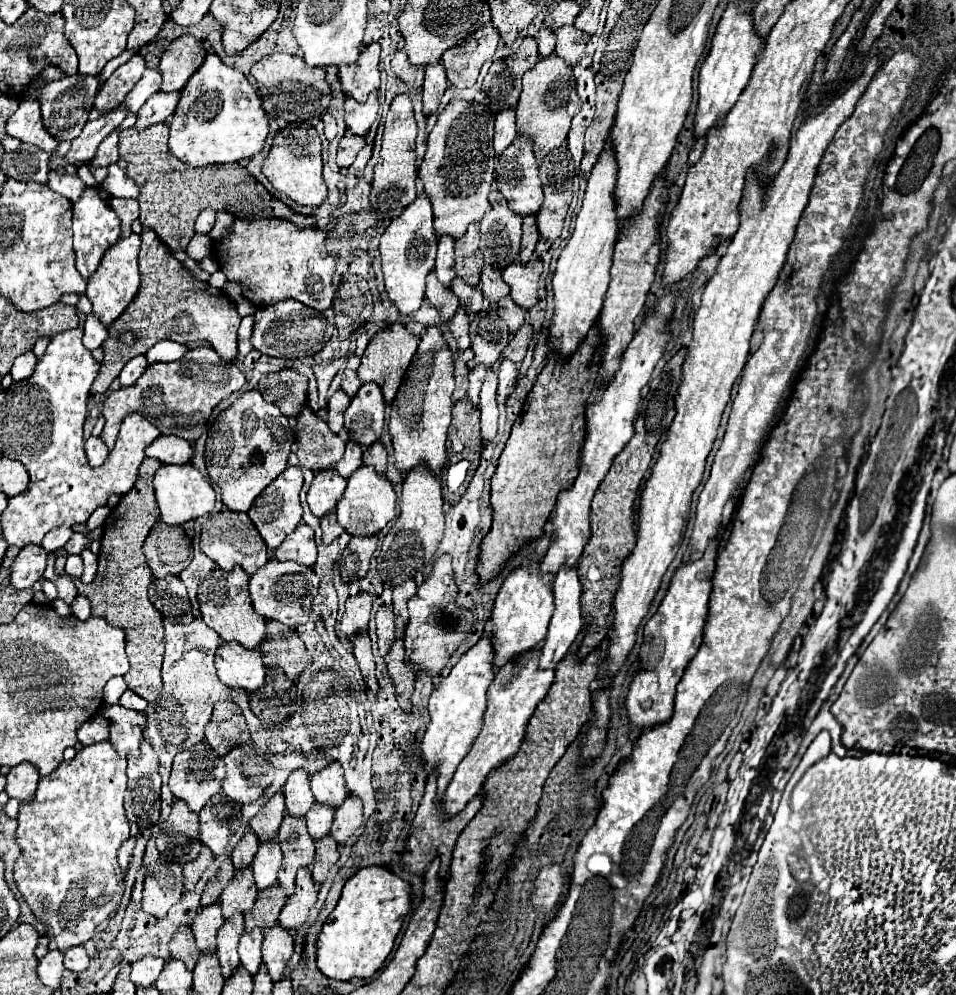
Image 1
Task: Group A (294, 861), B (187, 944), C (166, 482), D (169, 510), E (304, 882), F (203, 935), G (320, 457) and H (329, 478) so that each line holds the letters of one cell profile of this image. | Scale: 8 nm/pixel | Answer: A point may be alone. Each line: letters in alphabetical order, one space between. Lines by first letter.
A
B
C D
E
F
G
H

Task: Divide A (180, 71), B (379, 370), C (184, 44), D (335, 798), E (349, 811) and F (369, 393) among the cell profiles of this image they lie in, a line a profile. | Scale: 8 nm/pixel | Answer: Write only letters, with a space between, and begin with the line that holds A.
A C
B
D
E
F

